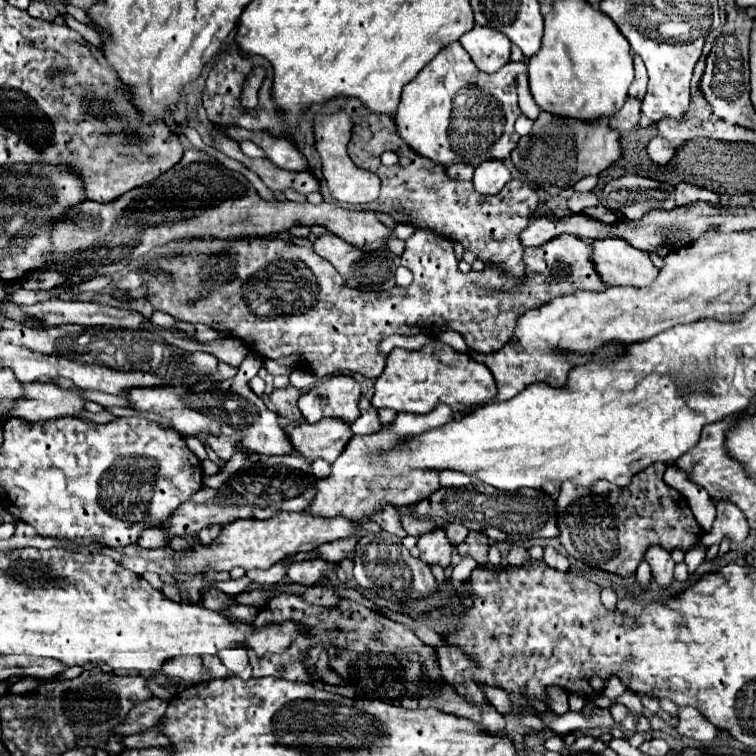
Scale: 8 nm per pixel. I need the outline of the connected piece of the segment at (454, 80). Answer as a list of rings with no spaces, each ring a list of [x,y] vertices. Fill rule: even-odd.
[[[452,42],[444,46],[434,56],[434,60],[430,60],[418,72],[418,76],[404,86],[402,100],[394,114],[394,120],[398,124],[398,134],[406,140],[406,144],[414,152],[442,166],[450,166],[458,162],[468,162],[478,166],[484,160],[508,158],[520,140],[518,132],[514,130],[514,122],[522,114],[518,106],[518,94],[516,94],[516,76],[520,72],[526,72],[526,68],[528,66],[524,62],[508,62],[498,72],[484,74],[470,62],[470,56],[460,42]]]

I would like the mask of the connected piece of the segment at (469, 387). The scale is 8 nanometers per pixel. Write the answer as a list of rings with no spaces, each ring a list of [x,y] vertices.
[[[432,340],[420,350],[412,352],[394,348],[386,358],[386,368],[376,380],[374,388],[376,392],[372,398],[372,406],[376,406],[376,410],[390,408],[398,414],[426,414],[432,412],[438,404],[452,406],[456,414],[466,414],[470,412],[470,408],[496,398],[496,382],[492,372],[484,364],[472,360],[462,352],[456,352],[440,340]]]

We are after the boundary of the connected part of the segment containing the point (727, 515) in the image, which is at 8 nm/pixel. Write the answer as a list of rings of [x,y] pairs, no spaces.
[[[720,502],[716,506],[716,520],[710,532],[702,536],[700,542],[704,542],[704,548],[710,548],[714,544],[720,544],[724,538],[732,542],[742,542],[750,530],[746,530],[746,520],[736,506],[730,506],[726,502]]]

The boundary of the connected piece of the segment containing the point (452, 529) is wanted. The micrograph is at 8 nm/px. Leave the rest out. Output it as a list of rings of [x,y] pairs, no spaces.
[[[448,524],[444,530],[446,530],[446,536],[448,536],[450,544],[454,544],[454,546],[464,542],[464,538],[468,536],[468,530],[462,524]]]

